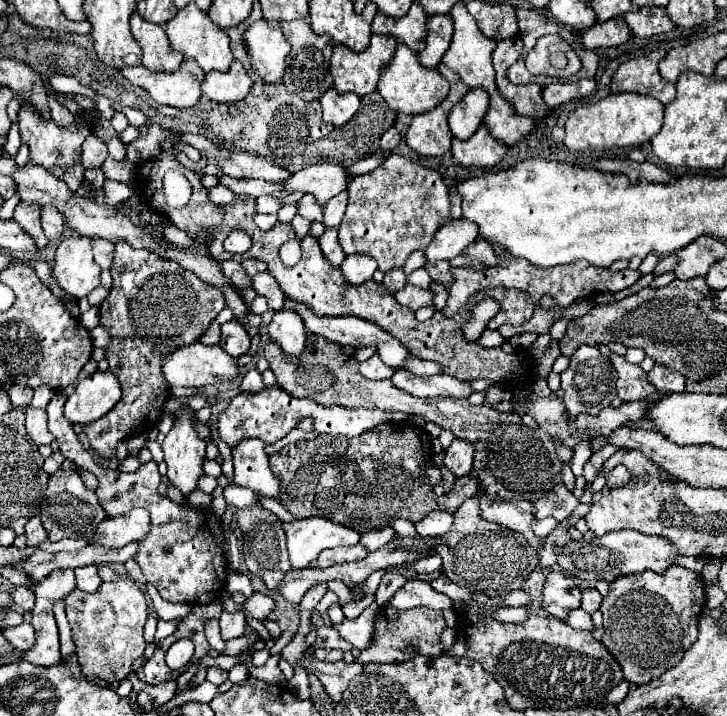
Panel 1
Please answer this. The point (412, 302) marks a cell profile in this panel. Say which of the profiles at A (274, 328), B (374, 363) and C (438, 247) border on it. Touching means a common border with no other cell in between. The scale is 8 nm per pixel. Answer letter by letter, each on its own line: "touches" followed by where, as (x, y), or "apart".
A: apart
B: apart
C: apart

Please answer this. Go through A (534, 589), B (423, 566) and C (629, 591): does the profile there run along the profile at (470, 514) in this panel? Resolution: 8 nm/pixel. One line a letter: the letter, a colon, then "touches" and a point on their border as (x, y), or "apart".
A: touches (527, 577)
B: touches (436, 555)
C: apart

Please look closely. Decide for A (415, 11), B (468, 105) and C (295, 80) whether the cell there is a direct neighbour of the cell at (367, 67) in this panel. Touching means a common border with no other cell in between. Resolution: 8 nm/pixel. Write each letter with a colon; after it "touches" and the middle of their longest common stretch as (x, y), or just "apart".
A: touches (387, 34)
B: apart
C: touches (329, 66)

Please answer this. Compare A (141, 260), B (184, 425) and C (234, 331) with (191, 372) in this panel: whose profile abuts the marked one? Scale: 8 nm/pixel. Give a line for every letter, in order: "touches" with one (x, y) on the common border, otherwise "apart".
A: touches (167, 353)
B: apart
C: touches (226, 352)

